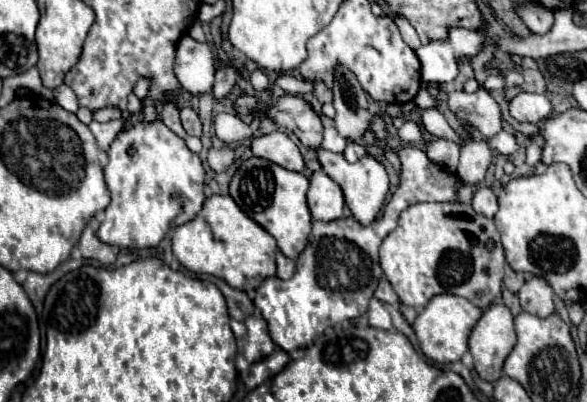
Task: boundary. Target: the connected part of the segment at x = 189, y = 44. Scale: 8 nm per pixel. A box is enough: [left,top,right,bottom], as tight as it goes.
[174,34,214,96]

